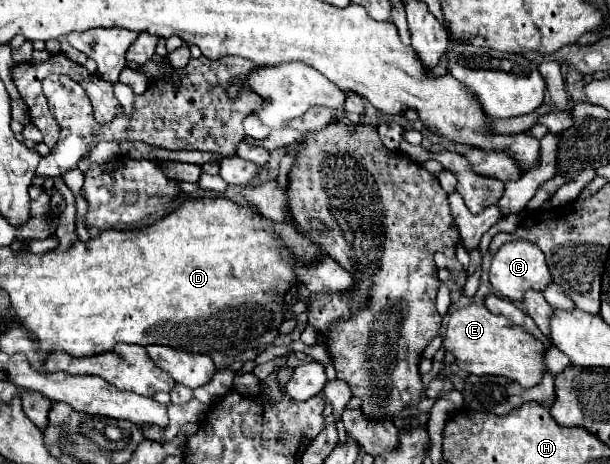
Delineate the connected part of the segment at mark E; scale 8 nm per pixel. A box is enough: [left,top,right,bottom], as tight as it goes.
[444,305,546,387]

